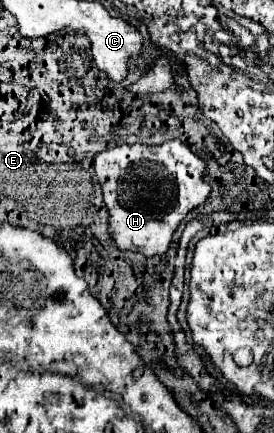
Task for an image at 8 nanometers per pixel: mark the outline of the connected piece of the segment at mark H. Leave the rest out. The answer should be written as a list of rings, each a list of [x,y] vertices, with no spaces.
[[[178,139],[162,145],[116,145],[94,157],[108,209],[108,233],[118,249],[130,249],[144,257],[166,253],[172,233],[188,211],[206,201],[210,185],[202,181],[206,163]]]

